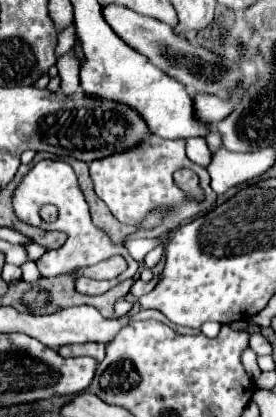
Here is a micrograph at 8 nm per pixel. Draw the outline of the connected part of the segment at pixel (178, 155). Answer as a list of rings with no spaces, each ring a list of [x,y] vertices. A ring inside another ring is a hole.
[[[150,134],[148,140],[144,140],[144,144],[140,144],[138,148],[130,150],[130,152],[122,152],[122,154],[114,154],[102,160],[94,160],[90,162],[90,178],[94,182],[94,192],[98,194],[98,198],[102,198],[106,202],[106,206],[112,210],[114,218],[118,218],[122,224],[140,224],[148,212],[152,210],[162,210],[164,218],[162,224],[150,230],[140,230],[140,234],[144,238],[156,238],[166,230],[174,230],[178,228],[178,224],[194,218],[200,212],[210,210],[216,204],[216,192],[210,188],[210,174],[206,168],[194,164],[192,160],[188,160],[186,152],[184,152],[184,140],[162,140],[154,134]],[[178,168],[192,168],[198,176],[200,176],[200,188],[204,190],[204,200],[202,202],[194,202],[194,198],[188,198],[172,180],[172,172],[176,172]]]

